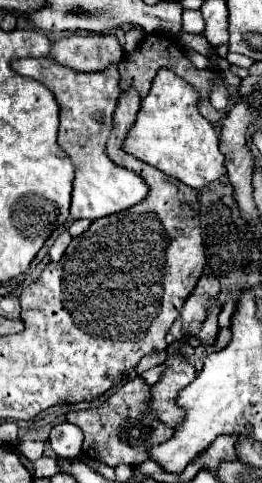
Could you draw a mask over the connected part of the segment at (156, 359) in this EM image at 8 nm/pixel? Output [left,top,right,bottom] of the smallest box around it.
[136,351,166,375]

